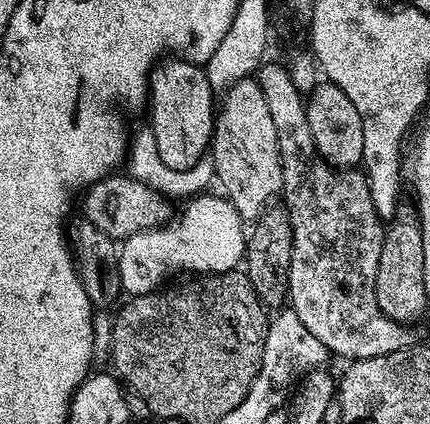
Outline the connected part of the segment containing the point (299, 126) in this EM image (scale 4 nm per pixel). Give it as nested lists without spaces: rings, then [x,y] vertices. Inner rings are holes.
[[[271,60],[265,61],[263,65],[255,71],[254,77],[256,83],[262,88],[262,92],[266,96],[266,104],[270,106],[270,116],[274,118],[274,128],[278,128],[278,148],[280,149],[280,163],[284,169],[284,184],[282,187],[282,202],[288,212],[288,219],[292,225],[292,259],[290,260],[290,268],[288,269],[288,296],[287,301],[290,303],[290,309],[298,316],[298,320],[302,320],[302,324],[306,324],[306,329],[310,331],[310,336],[314,336],[314,340],[322,340],[322,344],[328,350],[329,355],[340,358],[348,358],[347,360],[359,360],[361,358],[373,358],[374,356],[386,356],[393,354],[399,350],[409,349],[413,345],[414,339],[407,325],[403,322],[395,322],[390,320],[378,308],[378,300],[376,299],[376,277],[378,276],[378,256],[382,256],[382,240],[384,239],[385,223],[376,215],[374,204],[370,200],[370,192],[368,191],[368,180],[363,173],[356,168],[340,168],[333,173],[327,165],[320,164],[315,170],[312,167],[312,158],[314,159],[314,147],[312,145],[312,133],[308,127],[308,115],[306,113],[306,102],[301,93],[296,89],[296,85],[292,83],[288,76],[287,69],[283,65],[280,66]]]

